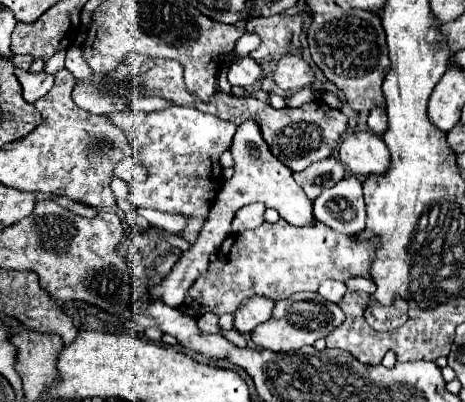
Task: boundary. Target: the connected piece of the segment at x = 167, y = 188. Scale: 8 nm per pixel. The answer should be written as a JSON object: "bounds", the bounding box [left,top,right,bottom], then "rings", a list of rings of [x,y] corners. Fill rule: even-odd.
{"bounds":[108,106,238,244],"rings":[[[172,106],[170,110],[150,114],[124,110],[112,112],[108,114],[108,118],[118,124],[132,142],[142,146],[140,160],[148,168],[148,172],[162,172],[146,182],[130,186],[128,200],[132,202],[132,206],[188,214],[192,220],[184,228],[184,238],[194,244],[204,226],[206,214],[210,212],[210,206],[216,200],[218,180],[220,186],[224,182],[220,154],[230,148],[238,126],[190,106]],[[174,172],[186,172],[186,178]]]}

